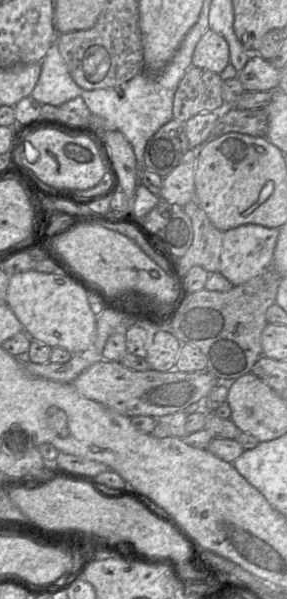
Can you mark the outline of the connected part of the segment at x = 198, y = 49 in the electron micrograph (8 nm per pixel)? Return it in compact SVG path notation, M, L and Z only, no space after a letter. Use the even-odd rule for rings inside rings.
M209 29L197 43L192 55L192 66L221 74L230 64L227 41Z

